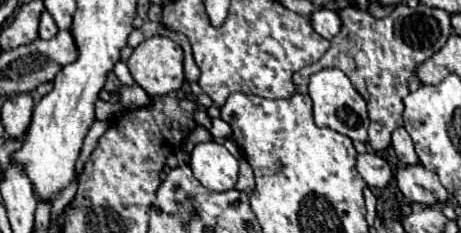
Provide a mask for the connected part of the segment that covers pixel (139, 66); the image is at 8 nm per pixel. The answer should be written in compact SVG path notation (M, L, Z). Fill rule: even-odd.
M154 35L146 41L142 41L134 53L130 55L130 59L126 61L134 81L150 95L150 97L160 97L160 95L168 95L174 93L182 87L184 83L184 71L182 71L182 61L184 61L184 51L178 43L174 43L170 37L164 35Z

